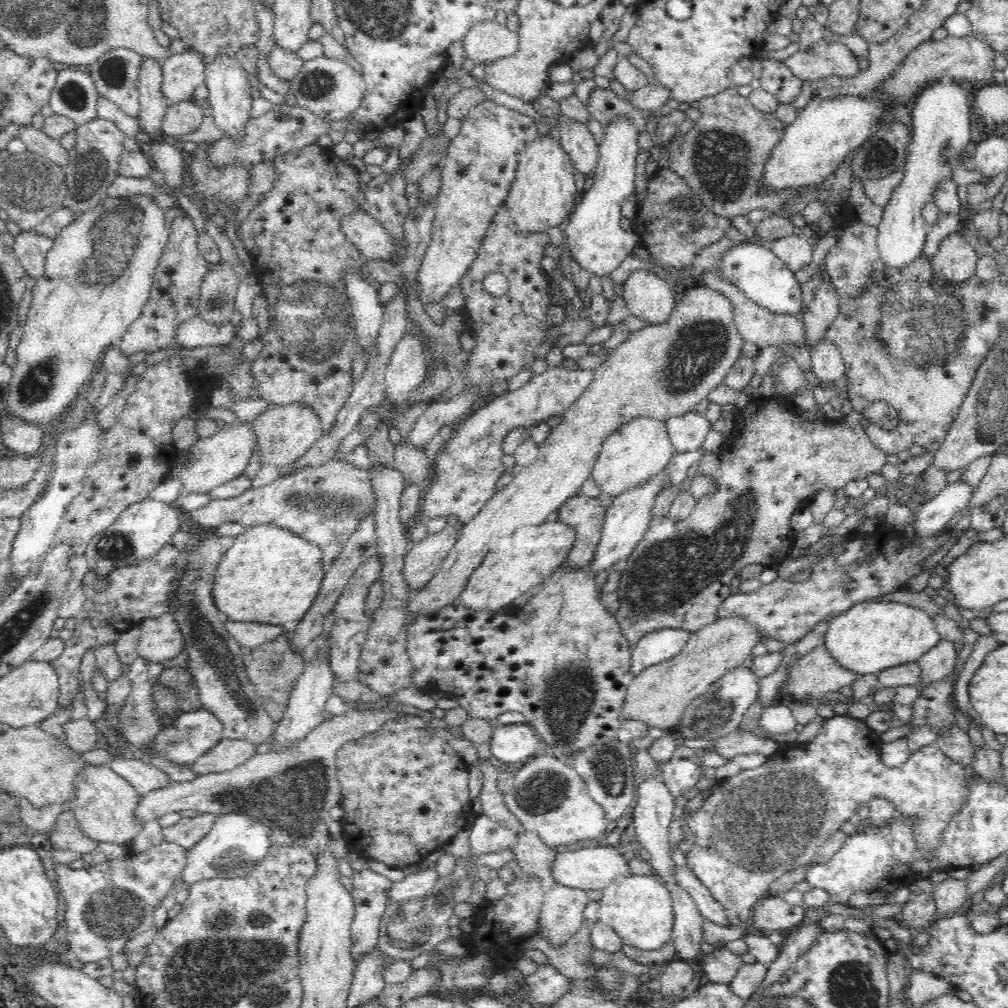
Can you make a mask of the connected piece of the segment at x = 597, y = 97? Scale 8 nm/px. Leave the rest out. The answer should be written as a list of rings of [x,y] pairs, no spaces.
[[[598,88],[591,93],[588,110],[590,115],[602,124],[602,128],[610,126],[614,118],[628,119],[638,132],[646,132],[647,120],[634,105],[621,100],[612,90]]]

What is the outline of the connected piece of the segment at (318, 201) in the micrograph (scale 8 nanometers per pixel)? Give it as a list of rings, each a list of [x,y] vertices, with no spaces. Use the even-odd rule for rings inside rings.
[[[318,143],[306,145],[300,149],[292,149],[288,153],[281,154],[281,156],[278,156],[273,161],[278,176],[276,182],[274,182],[274,188],[262,198],[262,202],[260,202],[260,204],[248,214],[249,216],[244,222],[238,226],[240,241],[251,256],[254,271],[256,272],[258,282],[262,287],[260,295],[267,301],[267,309],[269,312],[268,328],[264,328],[264,333],[262,335],[262,339],[264,340],[263,348],[252,364],[252,373],[255,374],[255,380],[258,380],[258,383],[260,384],[260,388],[258,388],[258,391],[260,391],[259,398],[277,405],[287,405],[290,403],[308,404],[308,407],[312,407],[316,410],[316,415],[320,417],[321,431],[323,434],[328,434],[328,432],[332,430],[338,412],[342,410],[342,407],[348,400],[353,389],[352,370],[350,370],[350,372],[344,372],[344,364],[342,364],[342,372],[340,372],[340,370],[336,372],[338,366],[332,368],[332,364],[328,362],[330,358],[334,360],[334,356],[340,358],[338,354],[342,352],[342,346],[348,342],[348,336],[350,336],[350,332],[352,332],[350,322],[352,322],[353,316],[352,314],[348,315],[349,303],[347,302],[348,298],[345,294],[343,272],[346,267],[352,265],[352,267],[358,269],[360,273],[366,274],[364,258],[362,258],[357,248],[353,246],[352,242],[349,242],[347,237],[341,232],[340,224],[340,220],[346,216],[346,213],[351,213],[352,211],[361,208],[361,206],[358,207],[358,205],[354,203],[354,196],[358,194],[358,191],[361,190],[363,186],[360,186],[360,183],[358,183],[356,173],[344,165],[344,160],[342,164],[338,164],[340,159],[341,158],[338,158],[338,156],[330,154],[328,150],[324,150]]]

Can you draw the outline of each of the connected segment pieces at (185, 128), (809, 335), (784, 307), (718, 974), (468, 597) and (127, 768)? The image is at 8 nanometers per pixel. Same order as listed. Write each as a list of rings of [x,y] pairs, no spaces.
[[[188,100],[171,104],[166,110],[164,123],[162,124],[163,133],[170,137],[193,133],[198,129],[206,115],[207,112],[198,104]]]
[[[818,279],[815,285],[814,300],[800,316],[801,322],[804,323],[803,342],[810,350],[824,340],[826,331],[836,320],[842,303],[832,282],[824,283]]]
[[[753,243],[730,247],[716,265],[728,281],[736,285],[756,304],[776,314],[797,315],[804,308],[803,290],[786,263],[770,248]]]
[[[724,946],[713,953],[701,955],[697,965],[700,973],[706,974],[708,982],[729,985],[742,964],[742,957]]]
[[[560,520],[519,527],[491,548],[482,565],[470,576],[458,602],[472,611],[500,611],[513,607],[516,598],[540,586],[562,562],[568,560],[572,544],[573,530]]]
[[[112,753],[108,764],[114,773],[130,782],[140,797],[152,790],[164,788],[171,778],[162,772],[159,767],[146,764],[135,757]]]

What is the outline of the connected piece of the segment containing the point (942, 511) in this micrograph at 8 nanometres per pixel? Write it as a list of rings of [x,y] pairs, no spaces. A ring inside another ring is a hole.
[[[962,481],[946,485],[917,511],[914,534],[918,538],[930,538],[942,530],[946,522],[958,518],[958,514],[969,504],[974,490],[974,486]]]

